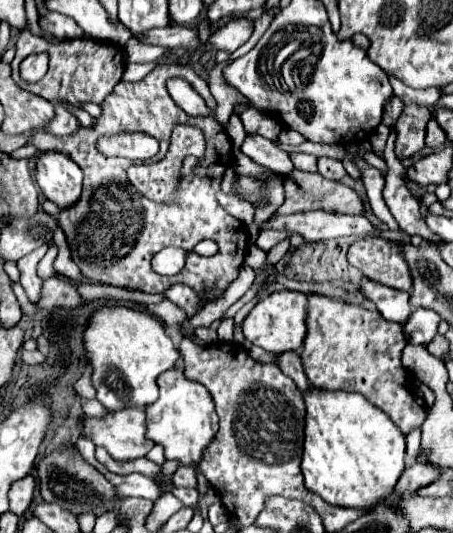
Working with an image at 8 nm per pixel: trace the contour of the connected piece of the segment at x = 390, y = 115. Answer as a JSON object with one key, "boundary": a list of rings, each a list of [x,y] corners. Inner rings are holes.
{"boundary":[[[393,96],[393,102],[389,102],[389,106],[385,106],[385,118],[381,122],[387,126],[395,126],[401,112],[403,112],[403,102],[397,96]]]}

